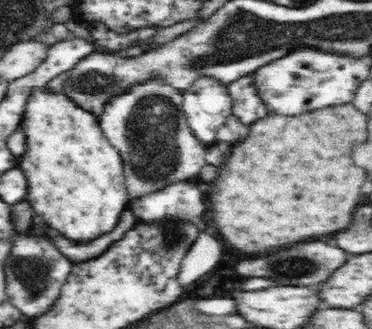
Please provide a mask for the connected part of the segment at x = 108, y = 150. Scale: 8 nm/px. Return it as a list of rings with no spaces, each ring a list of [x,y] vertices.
[[[45,85],[35,87],[29,95],[20,126],[27,133],[27,153],[21,157],[23,163],[19,167],[27,175],[27,201],[31,203],[35,213],[39,213],[43,222],[49,223],[49,227],[59,231],[63,237],[79,243],[93,241],[113,231],[131,197],[126,188],[121,154],[107,143],[107,139],[103,139],[97,116],[81,109],[65,94],[50,92]]]

